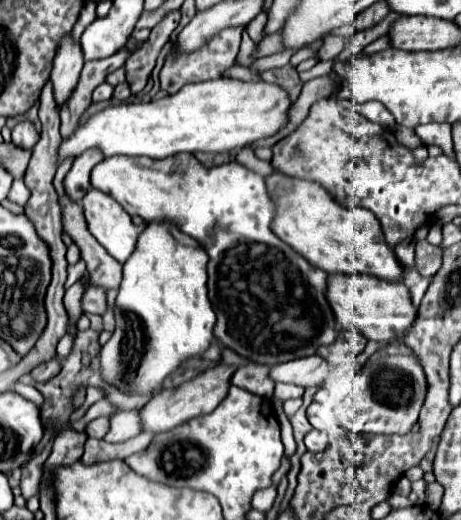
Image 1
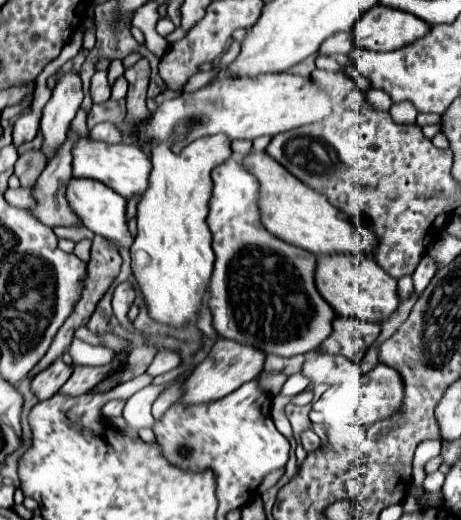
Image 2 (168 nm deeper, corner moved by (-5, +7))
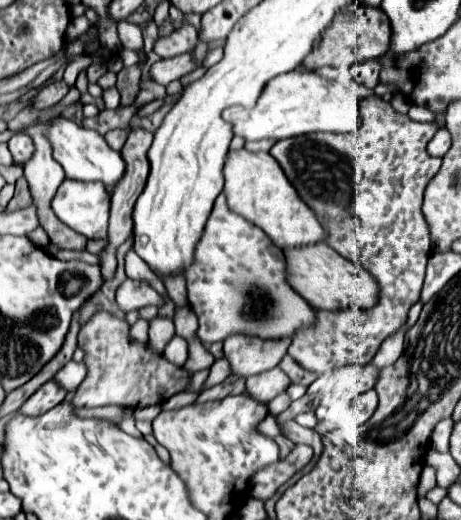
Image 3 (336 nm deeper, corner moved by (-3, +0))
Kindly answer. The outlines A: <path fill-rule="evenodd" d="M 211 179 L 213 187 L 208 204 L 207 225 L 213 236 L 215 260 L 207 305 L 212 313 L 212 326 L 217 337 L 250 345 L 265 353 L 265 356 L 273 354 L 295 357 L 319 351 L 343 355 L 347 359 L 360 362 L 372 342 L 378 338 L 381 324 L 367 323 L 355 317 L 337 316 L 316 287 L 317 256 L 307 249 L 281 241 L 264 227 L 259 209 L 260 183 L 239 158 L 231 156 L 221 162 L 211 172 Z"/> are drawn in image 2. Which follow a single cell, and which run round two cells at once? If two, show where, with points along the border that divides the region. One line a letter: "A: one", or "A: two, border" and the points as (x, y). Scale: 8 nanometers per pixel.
A: two, border (337, 317), (331, 323), (331, 332), (319, 345), (318, 350)

